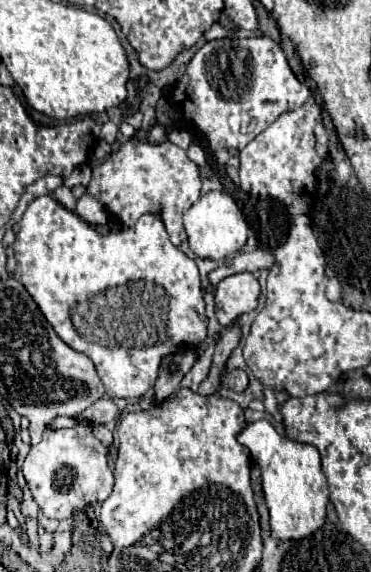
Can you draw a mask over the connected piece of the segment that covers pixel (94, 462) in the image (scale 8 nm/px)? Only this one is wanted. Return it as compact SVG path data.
M79 423L71 429L45 429L39 445L31 447L23 477L33 493L33 499L49 519L69 519L75 509L105 501L113 489L113 471L107 463L107 447L91 433L91 427Z

